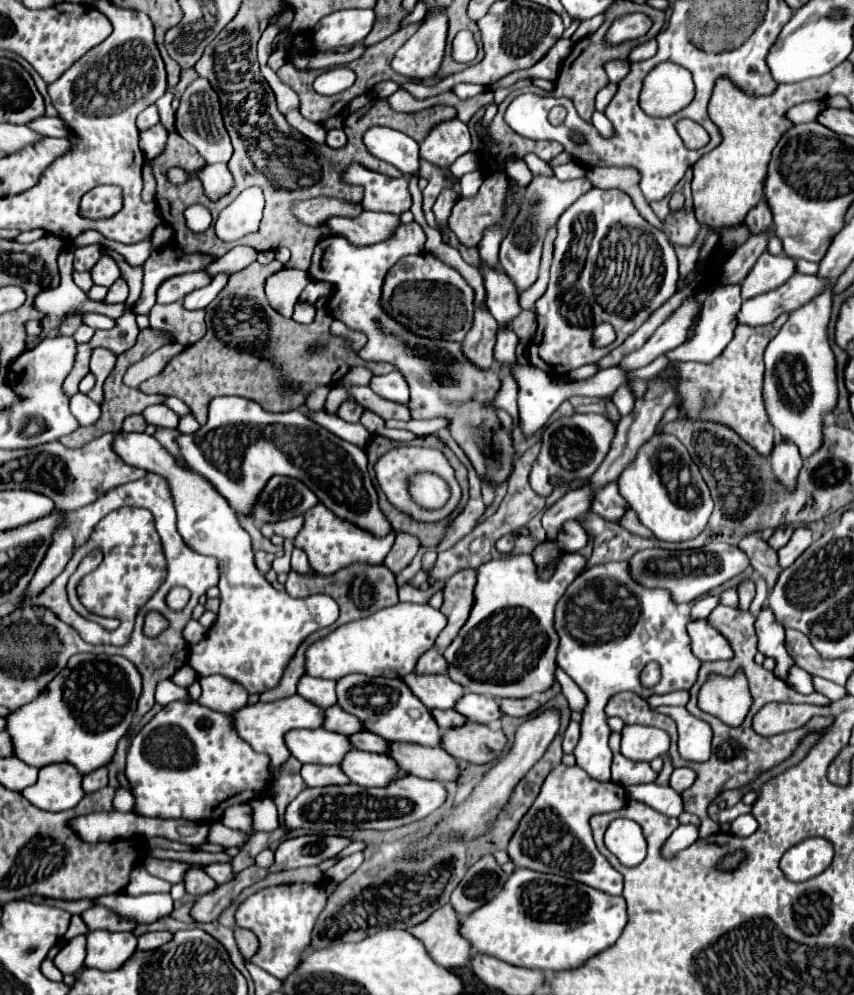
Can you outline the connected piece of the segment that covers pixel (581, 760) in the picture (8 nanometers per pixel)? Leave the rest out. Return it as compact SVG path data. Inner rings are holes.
M607 562L599 566L591 566L585 572L581 572L563 598L557 604L555 610L555 630L561 638L559 642L559 652L557 652L557 666L565 670L577 686L585 692L587 696L587 706L583 708L583 718L581 718L581 738L579 744L575 746L573 756L577 758L577 766L583 768L591 778L595 780L611 780L611 762L613 754L609 750L609 736L611 728L607 724L607 716L603 712L607 700L615 692L635 692L641 698L649 698L653 694L669 694L675 690L689 690L693 682L697 680L697 670L701 662L695 658L689 646L689 636L687 636L687 622L691 620L689 616L689 606L681 606L671 598L669 590L663 588L645 588L643 584L635 582L629 570L627 562ZM647 662L659 662L661 666L661 682L653 688L643 688L639 682L639 674Z

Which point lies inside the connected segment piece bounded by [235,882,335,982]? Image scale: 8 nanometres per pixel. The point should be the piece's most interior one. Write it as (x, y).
(282, 917)

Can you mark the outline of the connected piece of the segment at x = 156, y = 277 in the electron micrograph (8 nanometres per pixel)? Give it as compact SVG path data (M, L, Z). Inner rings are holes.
M167 244L163 248L151 250L151 256L143 264L143 292L135 304L135 314L147 314L151 310L157 298L157 290L165 280L179 274L205 270L211 262L215 262L215 256L201 252L189 254L183 252L179 244Z

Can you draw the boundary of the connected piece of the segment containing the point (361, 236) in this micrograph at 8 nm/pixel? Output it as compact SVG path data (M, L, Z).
M363 210L355 218L329 216L325 224L331 234L343 236L353 246L369 246L377 244L377 240L387 240L387 236L393 236L393 232L401 226L401 218L397 214Z

